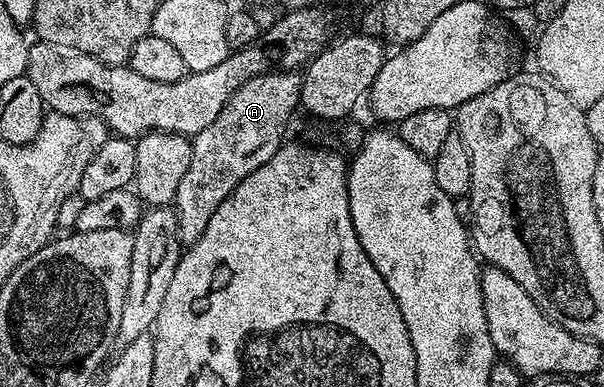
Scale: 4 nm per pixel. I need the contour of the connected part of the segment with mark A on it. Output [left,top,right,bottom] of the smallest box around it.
[172,69,301,245]

